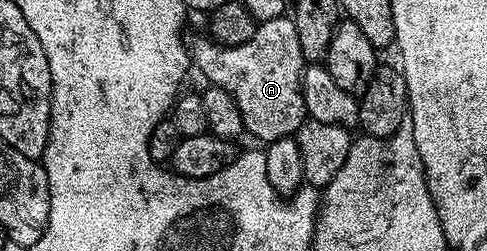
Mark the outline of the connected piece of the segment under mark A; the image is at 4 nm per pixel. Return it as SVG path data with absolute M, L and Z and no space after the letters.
M291 16L270 19L257 24L254 35L238 47L218 45L201 35L190 45L190 61L200 68L209 86L225 89L238 103L245 134L263 143L291 137L306 120L300 76L306 64L302 47L298 47L298 31Z

